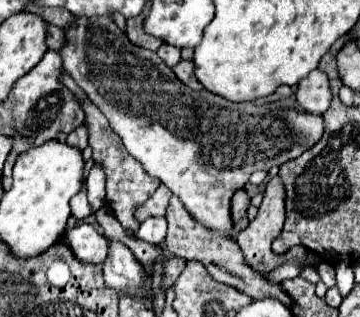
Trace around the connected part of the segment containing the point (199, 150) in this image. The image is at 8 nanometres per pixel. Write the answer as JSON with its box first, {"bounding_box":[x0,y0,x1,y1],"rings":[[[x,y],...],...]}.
{"bounding_box":[60,17,322,237],"rings":[[[110,17],[78,19],[76,27],[68,29],[68,41],[60,49],[60,55],[64,71],[72,75],[72,79],[88,93],[90,101],[106,115],[128,153],[136,157],[152,177],[166,183],[198,223],[224,237],[230,237],[234,229],[230,199],[238,187],[248,183],[250,173],[256,169],[270,171],[272,167],[296,159],[322,135],[320,115],[298,113],[294,109],[270,109],[252,103],[232,103],[208,89],[192,91],[154,51],[130,43]]]}

